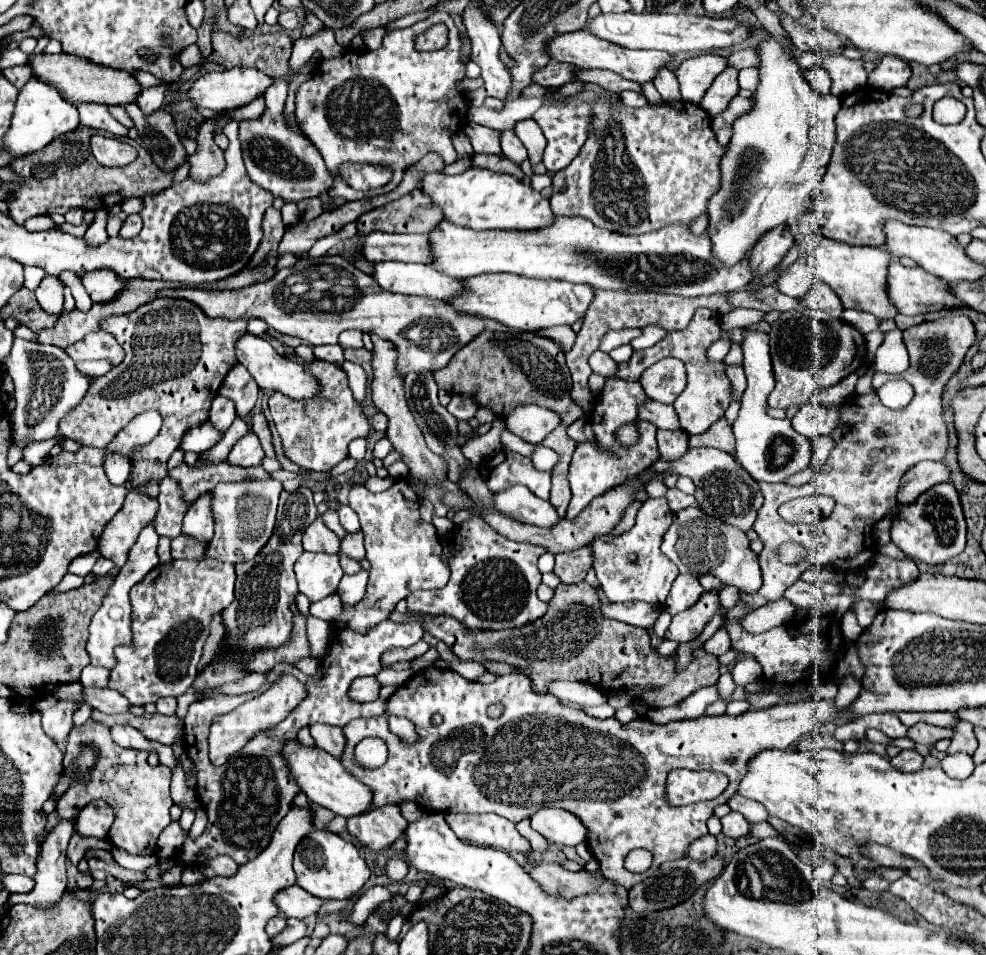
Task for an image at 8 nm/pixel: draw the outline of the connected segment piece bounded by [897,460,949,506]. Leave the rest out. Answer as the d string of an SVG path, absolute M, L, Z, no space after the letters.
M919 462L911 470L905 472L901 486L899 486L899 496L897 496L897 506L907 506L913 504L925 490L929 490L935 484L947 482L949 480L949 470L943 462Z

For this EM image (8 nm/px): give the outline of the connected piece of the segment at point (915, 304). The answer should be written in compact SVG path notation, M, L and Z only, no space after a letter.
M897 260L891 262L889 266L889 284L887 284L887 294L889 300L897 306L901 314L927 314L927 312L937 312L937 310L949 310L949 308L965 308L967 304L951 292L951 286L945 280L939 280L925 272L919 266L901 266Z

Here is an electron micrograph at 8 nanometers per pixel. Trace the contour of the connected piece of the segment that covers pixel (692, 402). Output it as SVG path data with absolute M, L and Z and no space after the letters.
M699 308L695 312L695 316L691 318L691 324L687 328L667 334L653 348L635 350L629 362L619 364L619 372L615 376L621 378L621 380L639 381L641 374L661 358L667 358L667 356L679 358L681 362L685 362L685 368L687 368L687 386L685 386L683 394L675 400L673 406L675 406L675 412L679 416L679 424L681 424L683 432L687 432L687 434L703 434L725 414L727 406L731 404L731 384L729 384L729 378L725 374L723 362L707 360L707 348L713 342L717 342L719 338L721 338L719 316L713 310Z

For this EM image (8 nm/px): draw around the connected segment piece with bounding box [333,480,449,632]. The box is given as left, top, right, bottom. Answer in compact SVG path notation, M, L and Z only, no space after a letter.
M397 480L381 494L371 494L363 484L357 484L349 492L349 506L359 516L371 570L363 600L355 606L343 606L343 612L333 624L337 630L351 628L353 632L369 632L379 622L387 620L397 602L407 598L411 592L443 588L449 582L449 568L441 560L443 548L437 542L435 526L421 518L419 500L413 492L409 492L405 480Z

